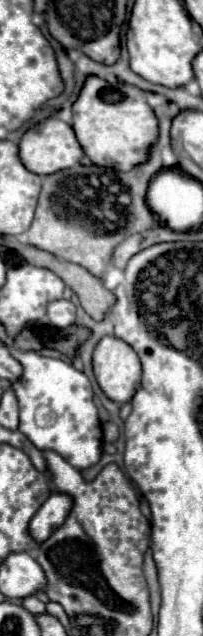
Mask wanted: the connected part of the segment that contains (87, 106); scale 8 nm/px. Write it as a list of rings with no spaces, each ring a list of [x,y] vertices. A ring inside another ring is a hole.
[[[89,76],[73,104],[73,130],[93,164],[127,172],[147,162],[149,150],[159,136],[159,120],[141,88],[131,84],[115,88],[103,78]]]

